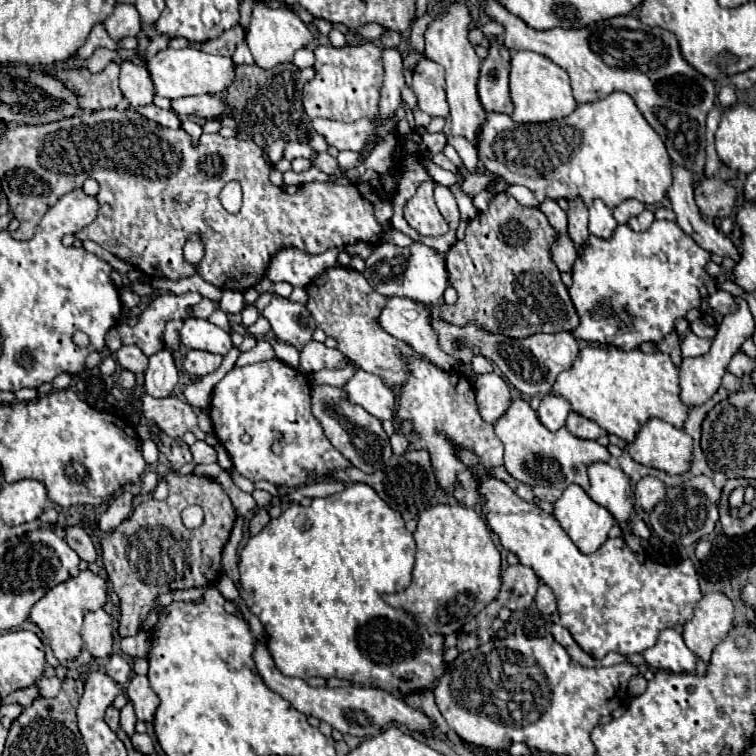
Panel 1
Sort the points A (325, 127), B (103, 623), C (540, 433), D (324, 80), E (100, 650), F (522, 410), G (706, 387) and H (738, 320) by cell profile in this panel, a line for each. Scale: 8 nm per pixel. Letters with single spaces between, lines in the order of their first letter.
A
B E
C F
D
G H

